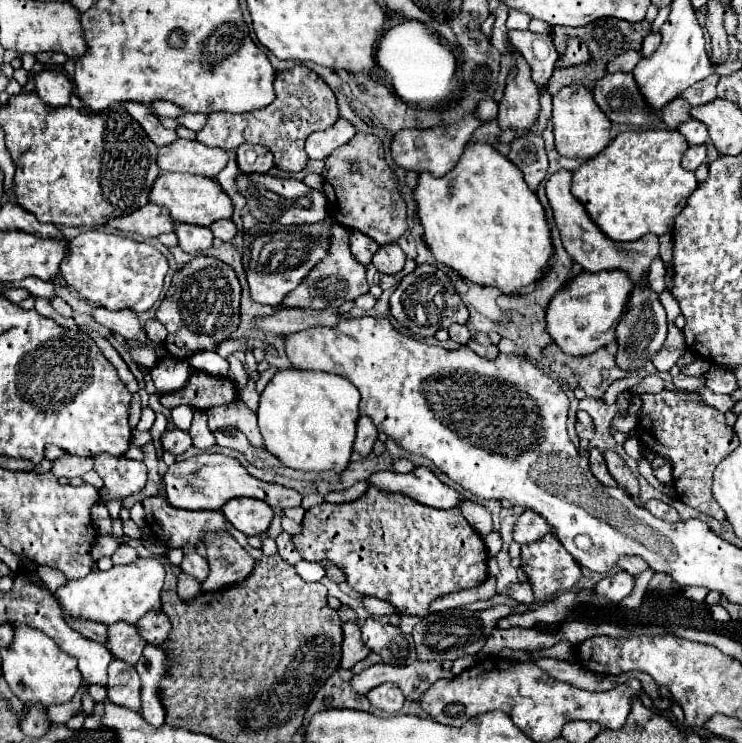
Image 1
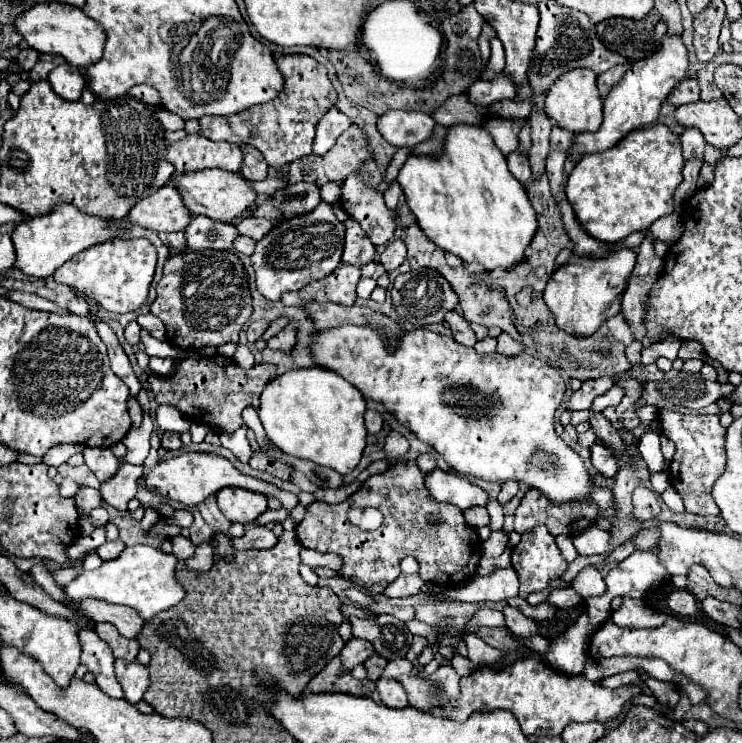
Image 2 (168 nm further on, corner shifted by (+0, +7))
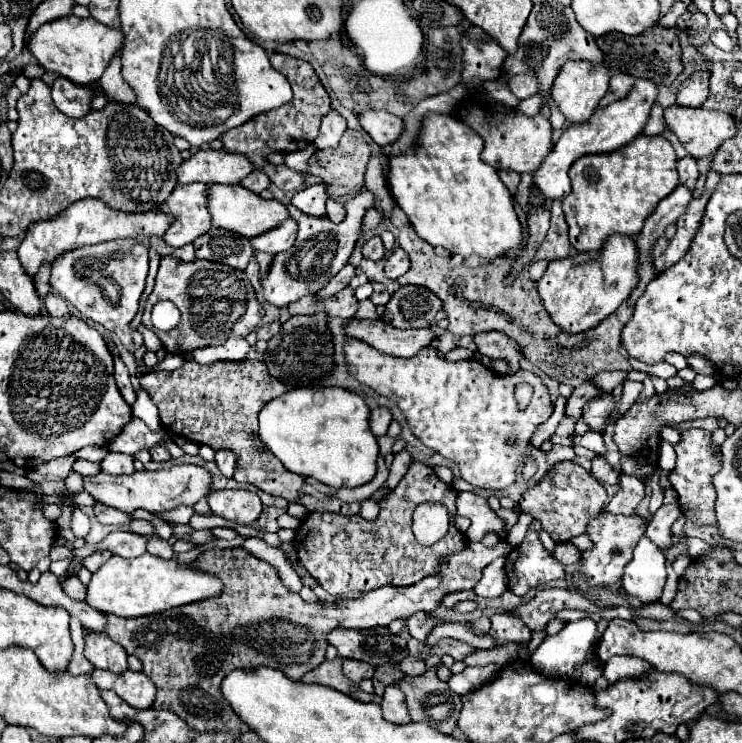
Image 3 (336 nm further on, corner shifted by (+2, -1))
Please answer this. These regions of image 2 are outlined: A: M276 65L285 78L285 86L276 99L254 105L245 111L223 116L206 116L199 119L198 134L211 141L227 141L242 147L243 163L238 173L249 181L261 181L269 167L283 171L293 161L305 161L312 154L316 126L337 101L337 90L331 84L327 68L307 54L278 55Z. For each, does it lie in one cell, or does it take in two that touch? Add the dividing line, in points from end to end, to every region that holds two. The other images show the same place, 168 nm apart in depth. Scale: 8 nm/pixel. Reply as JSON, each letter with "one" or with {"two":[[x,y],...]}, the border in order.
{"A":{"two":[[240,145],[245,143],[254,146],[270,165]]}}

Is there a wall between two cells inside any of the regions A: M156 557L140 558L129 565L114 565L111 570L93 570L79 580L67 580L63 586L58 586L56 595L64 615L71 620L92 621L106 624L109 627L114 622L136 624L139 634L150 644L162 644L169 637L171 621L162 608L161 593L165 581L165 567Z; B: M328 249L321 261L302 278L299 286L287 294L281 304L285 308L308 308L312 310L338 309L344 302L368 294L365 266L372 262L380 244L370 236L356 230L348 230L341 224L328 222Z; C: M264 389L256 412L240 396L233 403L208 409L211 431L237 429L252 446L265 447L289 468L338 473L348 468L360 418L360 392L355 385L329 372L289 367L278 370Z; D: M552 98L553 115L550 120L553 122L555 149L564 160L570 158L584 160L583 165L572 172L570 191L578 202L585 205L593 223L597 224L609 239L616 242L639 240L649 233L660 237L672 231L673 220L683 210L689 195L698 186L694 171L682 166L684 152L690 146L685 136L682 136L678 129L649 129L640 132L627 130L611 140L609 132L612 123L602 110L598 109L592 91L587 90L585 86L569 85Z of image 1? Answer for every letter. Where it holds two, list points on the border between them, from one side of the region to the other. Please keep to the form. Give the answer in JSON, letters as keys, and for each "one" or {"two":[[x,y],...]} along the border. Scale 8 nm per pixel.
{"A":{"two":[[161,607],[150,609],[137,624]]},"B":{"two":[[350,231],[348,233],[348,240],[351,253],[364,266]]},"C":{"two":[[256,412],[257,427],[264,446]]},"D":{"two":[[612,141],[597,155],[584,161]]}}

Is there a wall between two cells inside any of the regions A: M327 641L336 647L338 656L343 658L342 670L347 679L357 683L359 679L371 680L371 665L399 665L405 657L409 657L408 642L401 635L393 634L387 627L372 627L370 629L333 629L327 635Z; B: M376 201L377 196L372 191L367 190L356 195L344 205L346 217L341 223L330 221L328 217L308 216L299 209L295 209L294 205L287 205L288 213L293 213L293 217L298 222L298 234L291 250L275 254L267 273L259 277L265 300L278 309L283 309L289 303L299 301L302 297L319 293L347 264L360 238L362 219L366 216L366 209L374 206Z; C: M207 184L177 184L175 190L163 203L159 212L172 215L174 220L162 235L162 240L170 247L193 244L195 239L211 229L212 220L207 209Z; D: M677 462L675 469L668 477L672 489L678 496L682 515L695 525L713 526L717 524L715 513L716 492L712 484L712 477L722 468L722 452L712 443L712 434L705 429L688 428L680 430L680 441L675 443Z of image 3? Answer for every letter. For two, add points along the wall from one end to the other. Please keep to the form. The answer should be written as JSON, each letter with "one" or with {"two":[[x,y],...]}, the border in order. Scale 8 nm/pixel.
{"A":{"two":[[343,658],[357,658],[370,665]]},"B":"one","C":"one","D":"one"}

